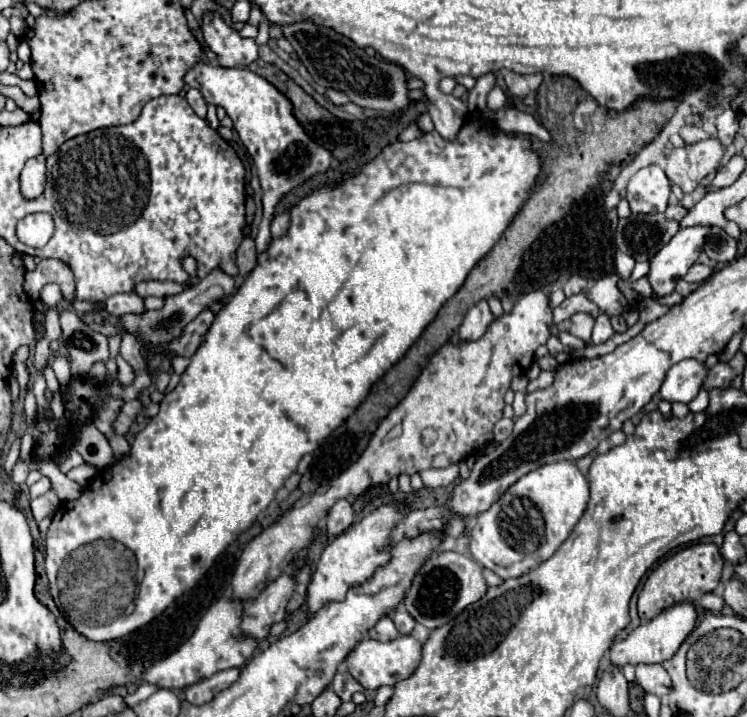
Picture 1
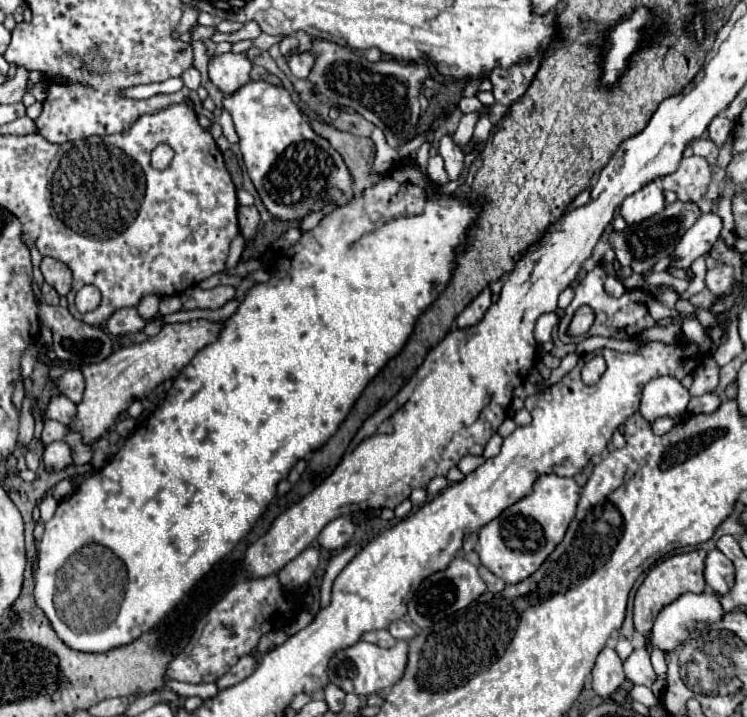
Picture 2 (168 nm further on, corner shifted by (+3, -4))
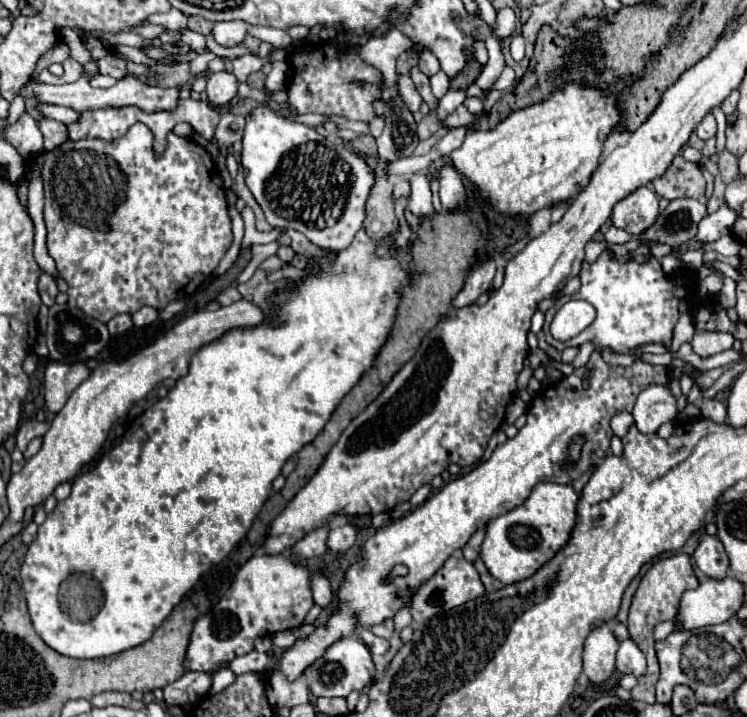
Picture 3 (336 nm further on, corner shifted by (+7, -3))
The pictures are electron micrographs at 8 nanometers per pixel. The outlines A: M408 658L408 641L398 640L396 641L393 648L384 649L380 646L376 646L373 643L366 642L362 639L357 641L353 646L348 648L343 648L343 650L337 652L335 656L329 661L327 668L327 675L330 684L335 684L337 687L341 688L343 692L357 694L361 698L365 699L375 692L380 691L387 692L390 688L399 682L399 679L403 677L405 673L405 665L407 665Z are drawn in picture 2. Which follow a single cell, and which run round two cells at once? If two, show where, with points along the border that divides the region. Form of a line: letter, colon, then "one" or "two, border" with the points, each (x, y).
A: one

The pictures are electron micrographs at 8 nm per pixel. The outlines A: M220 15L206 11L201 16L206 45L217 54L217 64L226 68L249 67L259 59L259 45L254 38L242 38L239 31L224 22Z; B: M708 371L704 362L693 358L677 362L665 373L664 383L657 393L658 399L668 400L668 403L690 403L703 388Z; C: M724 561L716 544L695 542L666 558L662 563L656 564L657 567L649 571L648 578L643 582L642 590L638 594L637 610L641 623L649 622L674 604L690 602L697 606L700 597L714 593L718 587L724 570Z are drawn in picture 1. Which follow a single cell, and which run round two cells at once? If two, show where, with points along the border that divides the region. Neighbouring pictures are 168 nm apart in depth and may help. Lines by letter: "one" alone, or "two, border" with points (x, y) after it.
A: one
B: one
C: one

